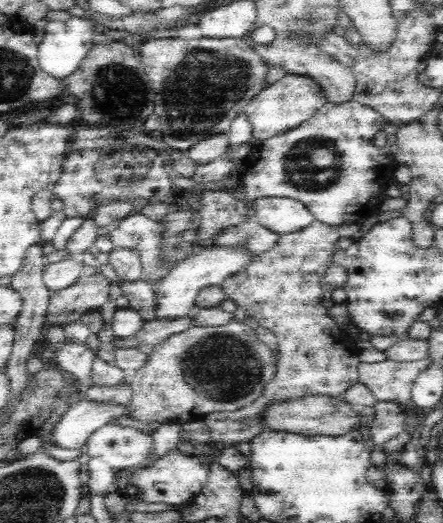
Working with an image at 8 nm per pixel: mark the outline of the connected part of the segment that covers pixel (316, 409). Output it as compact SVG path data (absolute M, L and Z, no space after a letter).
M308 396L302 400L278 401L273 405L262 416L264 425L271 430L300 433L304 436L340 436L360 430L362 418L359 409L340 397Z

